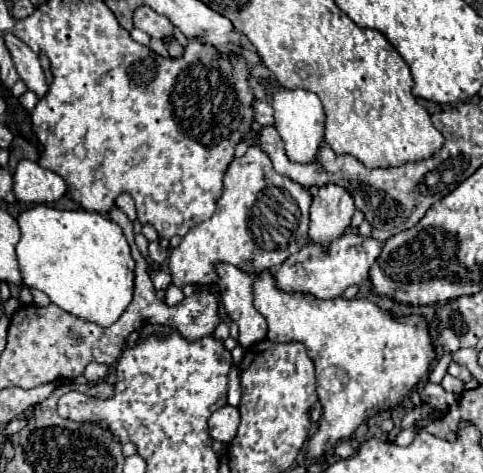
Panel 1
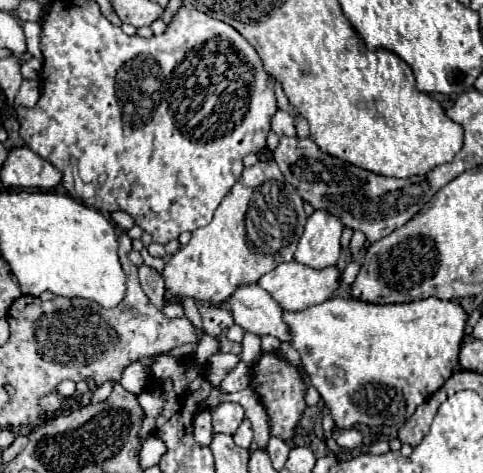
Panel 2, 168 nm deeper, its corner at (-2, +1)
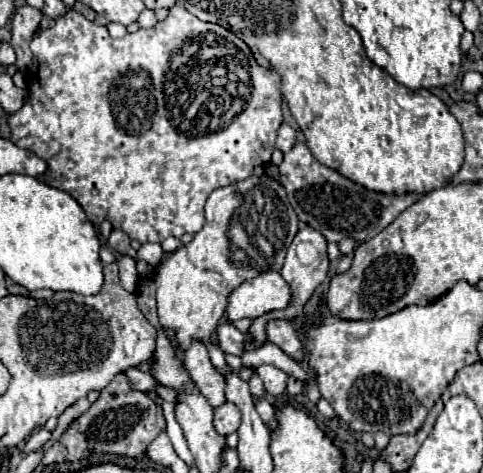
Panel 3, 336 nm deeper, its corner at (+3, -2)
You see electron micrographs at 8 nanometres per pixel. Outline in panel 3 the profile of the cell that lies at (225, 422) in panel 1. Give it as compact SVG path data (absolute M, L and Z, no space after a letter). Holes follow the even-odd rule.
M224 403L218 409L214 409L214 427L220 435L234 433L240 427L240 411L234 407L234 403Z

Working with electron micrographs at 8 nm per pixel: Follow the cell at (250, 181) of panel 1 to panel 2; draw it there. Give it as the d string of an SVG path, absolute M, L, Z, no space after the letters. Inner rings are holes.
M259 160L255 166L249 166L243 170L237 184L229 190L229 194L223 198L223 202L215 210L213 220L207 226L195 230L191 234L189 244L181 246L165 264L165 270L163 270L165 296L181 294L181 296L199 298L207 304L219 304L227 300L239 284L257 282L263 274L271 272L281 262L293 260L295 248L305 228L305 220L307 216L303 210L303 200L295 192L295 188L291 188L291 184L285 182L275 160ZM271 226L281 228L283 240L271 240Z

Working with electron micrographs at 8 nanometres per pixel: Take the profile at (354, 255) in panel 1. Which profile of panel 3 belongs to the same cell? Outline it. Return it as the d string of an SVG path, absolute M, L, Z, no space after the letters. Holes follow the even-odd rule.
M276 271L260 273L258 277L238 285L228 297L228 319L256 319L268 311L284 309L290 301L290 287Z

